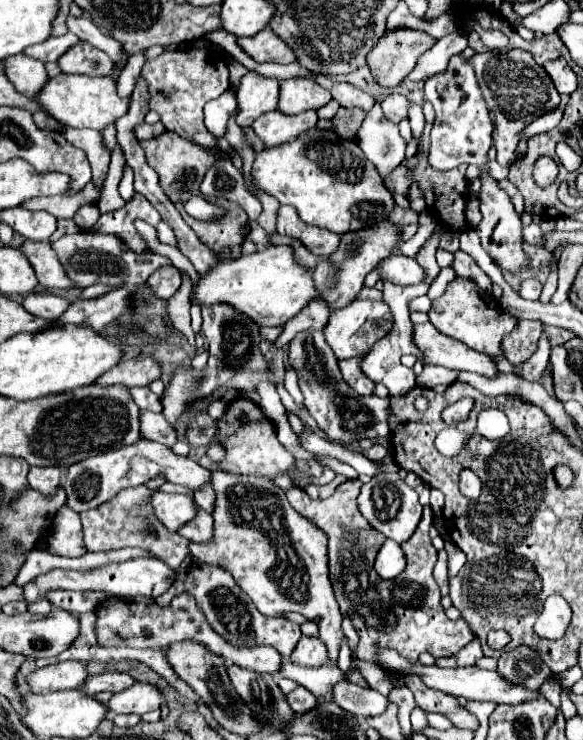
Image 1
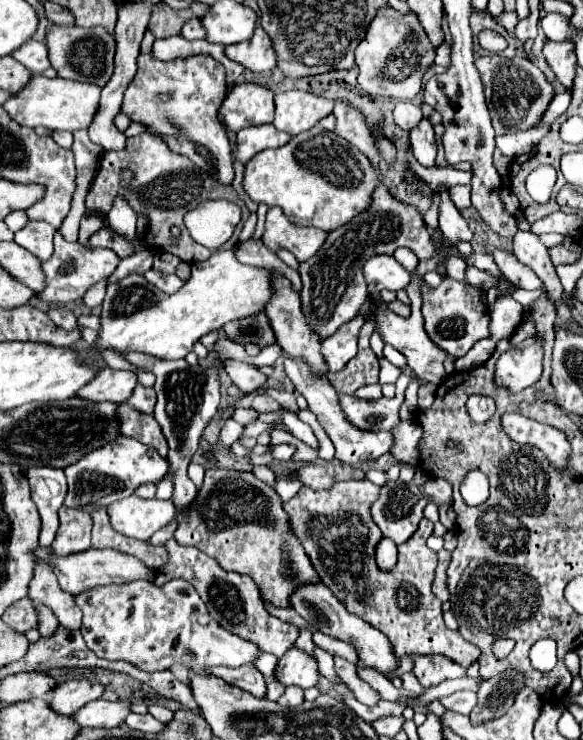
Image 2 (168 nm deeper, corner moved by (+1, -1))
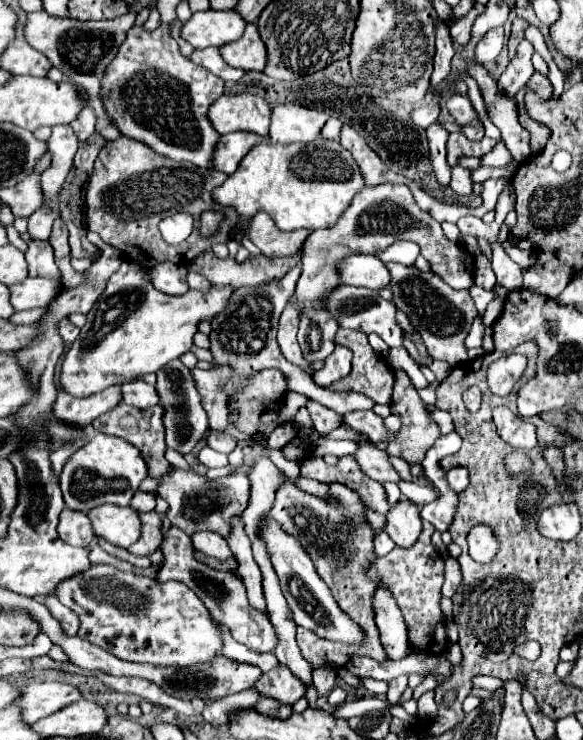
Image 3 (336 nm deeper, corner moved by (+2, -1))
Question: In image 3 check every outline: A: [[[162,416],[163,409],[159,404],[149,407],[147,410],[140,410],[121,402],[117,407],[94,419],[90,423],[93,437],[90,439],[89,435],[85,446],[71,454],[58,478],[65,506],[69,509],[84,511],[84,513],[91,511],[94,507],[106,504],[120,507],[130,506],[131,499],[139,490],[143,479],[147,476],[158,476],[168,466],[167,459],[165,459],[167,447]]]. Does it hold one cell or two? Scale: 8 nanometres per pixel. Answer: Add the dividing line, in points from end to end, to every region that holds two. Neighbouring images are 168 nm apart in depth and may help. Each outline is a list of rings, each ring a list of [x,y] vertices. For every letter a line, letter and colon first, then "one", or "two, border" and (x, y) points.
A: two, border (93, 431), (120, 436), (132, 443), (141, 452), (148, 467), (148, 475)

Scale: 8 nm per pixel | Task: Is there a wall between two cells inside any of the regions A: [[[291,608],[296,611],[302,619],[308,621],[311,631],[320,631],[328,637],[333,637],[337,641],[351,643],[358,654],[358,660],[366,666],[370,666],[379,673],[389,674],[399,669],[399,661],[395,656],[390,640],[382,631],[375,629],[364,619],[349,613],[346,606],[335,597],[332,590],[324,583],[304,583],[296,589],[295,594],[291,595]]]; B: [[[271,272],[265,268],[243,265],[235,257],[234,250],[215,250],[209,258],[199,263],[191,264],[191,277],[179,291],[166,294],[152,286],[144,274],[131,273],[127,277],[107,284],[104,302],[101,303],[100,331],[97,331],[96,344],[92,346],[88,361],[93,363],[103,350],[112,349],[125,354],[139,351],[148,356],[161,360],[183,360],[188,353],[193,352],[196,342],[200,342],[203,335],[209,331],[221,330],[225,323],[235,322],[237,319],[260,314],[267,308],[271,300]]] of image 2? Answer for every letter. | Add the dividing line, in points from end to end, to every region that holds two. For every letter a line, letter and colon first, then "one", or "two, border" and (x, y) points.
A: one
B: one

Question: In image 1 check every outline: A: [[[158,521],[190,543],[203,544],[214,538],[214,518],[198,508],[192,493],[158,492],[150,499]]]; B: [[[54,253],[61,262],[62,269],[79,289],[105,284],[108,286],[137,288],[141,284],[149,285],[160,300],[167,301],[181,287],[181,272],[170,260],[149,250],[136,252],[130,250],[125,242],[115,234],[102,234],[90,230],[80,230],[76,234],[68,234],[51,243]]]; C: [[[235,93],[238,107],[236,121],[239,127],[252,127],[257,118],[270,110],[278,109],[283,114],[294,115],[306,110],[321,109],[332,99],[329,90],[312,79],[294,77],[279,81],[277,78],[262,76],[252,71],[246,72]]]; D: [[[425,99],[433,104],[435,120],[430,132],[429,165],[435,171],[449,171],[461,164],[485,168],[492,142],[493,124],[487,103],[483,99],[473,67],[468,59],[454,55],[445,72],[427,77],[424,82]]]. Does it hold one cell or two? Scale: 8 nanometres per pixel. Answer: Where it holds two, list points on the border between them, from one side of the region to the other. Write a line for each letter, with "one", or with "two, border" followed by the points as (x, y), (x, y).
A: two, border (198, 508), (194, 516), (176, 531)
B: two, border (170, 264), (165, 264), (158, 268), (146, 280), (146, 284)
C: two, border (280, 81), (277, 95), (277, 108)
D: one

